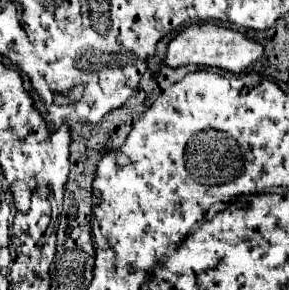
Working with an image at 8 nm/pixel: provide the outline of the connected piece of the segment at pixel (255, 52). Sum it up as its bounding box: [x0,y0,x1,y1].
[165,25,263,73]

